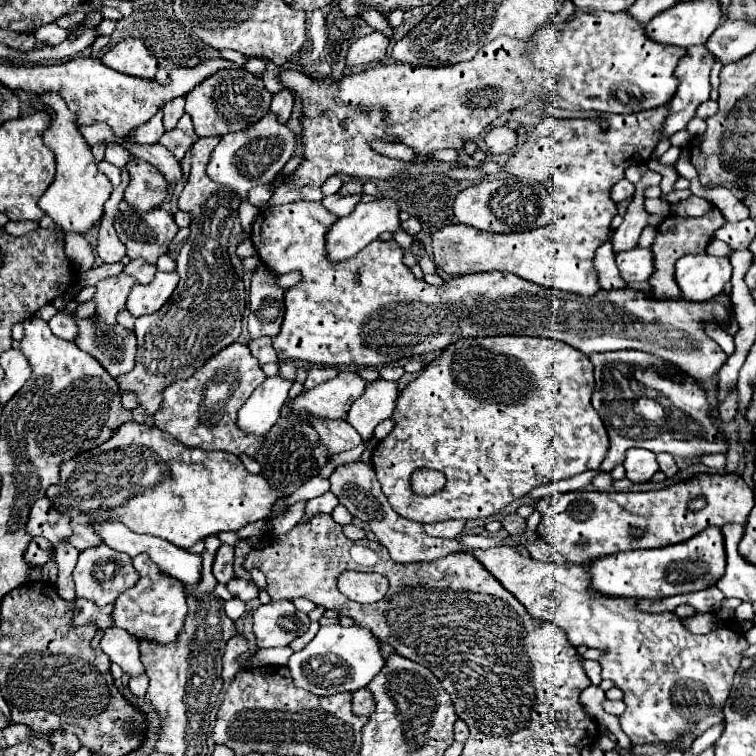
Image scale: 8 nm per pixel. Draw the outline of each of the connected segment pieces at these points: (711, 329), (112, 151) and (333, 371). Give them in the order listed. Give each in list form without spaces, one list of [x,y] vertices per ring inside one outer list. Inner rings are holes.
[[[706,325],[706,333],[710,337],[714,337],[714,341],[724,349],[726,355],[732,355],[734,353],[734,337],[728,335],[722,327],[716,327],[716,325]]]
[[[108,145],[104,161],[112,163],[116,167],[124,167],[130,161],[130,153],[124,147],[120,147],[120,145]]]
[[[314,365],[314,367],[310,367],[310,371],[308,371],[308,379],[306,379],[306,383],[304,383],[304,391],[314,389],[316,385],[326,383],[326,381],[330,381],[330,379],[336,377],[336,375],[338,375],[338,369],[336,369],[336,367],[318,367],[318,365]]]

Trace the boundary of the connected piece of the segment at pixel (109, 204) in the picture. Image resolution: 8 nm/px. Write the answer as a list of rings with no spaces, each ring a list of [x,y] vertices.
[[[122,169],[122,183],[118,187],[114,187],[110,199],[106,201],[106,213],[100,221],[98,227],[98,247],[96,247],[96,255],[104,261],[104,263],[118,263],[124,255],[126,255],[126,247],[120,243],[120,239],[116,237],[116,231],[112,227],[114,217],[118,215],[118,203],[124,197],[124,189],[128,185],[128,171]]]

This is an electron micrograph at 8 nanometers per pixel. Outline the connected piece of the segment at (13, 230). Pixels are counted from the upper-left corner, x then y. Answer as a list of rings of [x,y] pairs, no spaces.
[[[10,221],[10,223],[4,225],[4,231],[8,235],[14,235],[14,237],[22,237],[22,235],[26,235],[34,229],[38,229],[36,221]]]

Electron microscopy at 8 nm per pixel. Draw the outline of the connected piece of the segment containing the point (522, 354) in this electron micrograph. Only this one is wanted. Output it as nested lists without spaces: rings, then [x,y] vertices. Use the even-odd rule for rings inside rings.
[[[504,335],[504,337],[464,339],[464,341],[450,345],[448,349],[442,351],[442,355],[438,359],[434,359],[428,367],[424,367],[424,371],[400,393],[396,411],[392,415],[396,425],[390,431],[390,435],[386,439],[378,441],[376,449],[372,451],[372,465],[374,465],[376,477],[382,485],[382,491],[388,497],[388,503],[392,505],[392,509],[398,515],[418,521],[418,523],[438,523],[438,521],[448,521],[448,519],[478,519],[478,517],[490,517],[490,515],[500,513],[508,503],[524,497],[530,489],[534,489],[538,485],[558,481],[558,479],[568,479],[568,477],[584,473],[588,469],[598,469],[600,463],[606,459],[606,449],[610,447],[610,441],[608,441],[606,427],[602,425],[602,419],[598,417],[598,413],[594,411],[594,407],[590,403],[592,393],[594,393],[594,375],[592,375],[592,365],[590,365],[588,355],[584,355],[582,351],[578,351],[562,341],[546,339],[546,337],[542,339],[542,337]],[[418,469],[434,469],[434,471],[444,473],[446,485],[434,495],[416,495],[410,485],[410,475]]]

